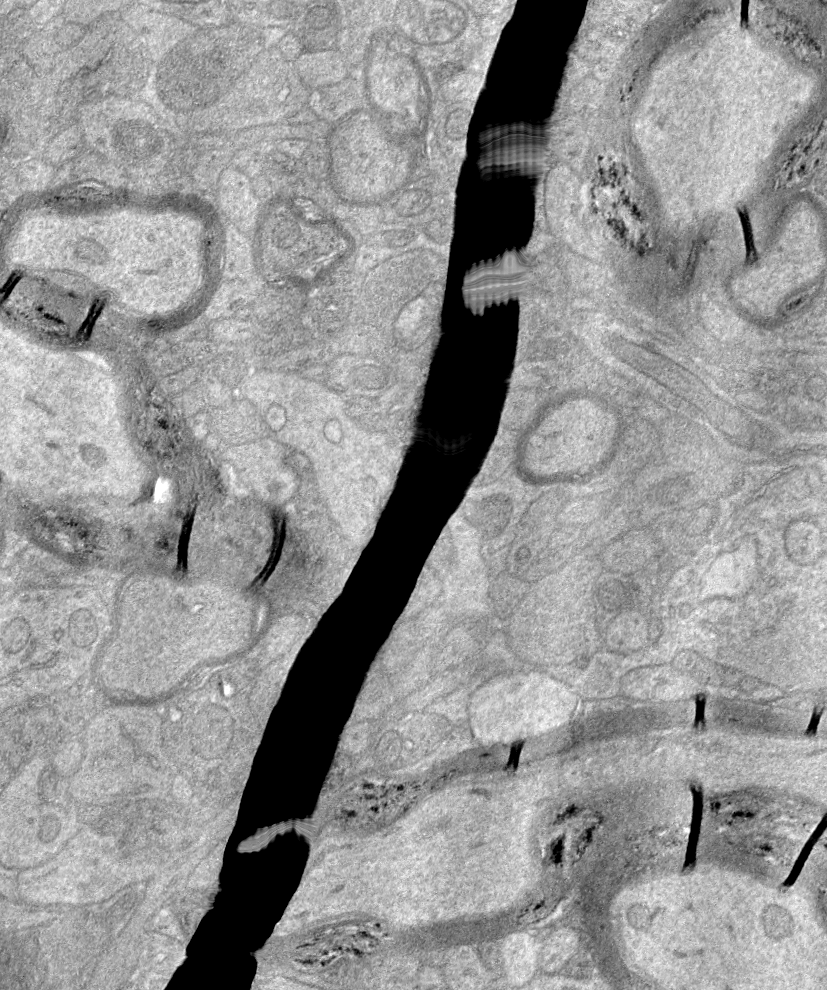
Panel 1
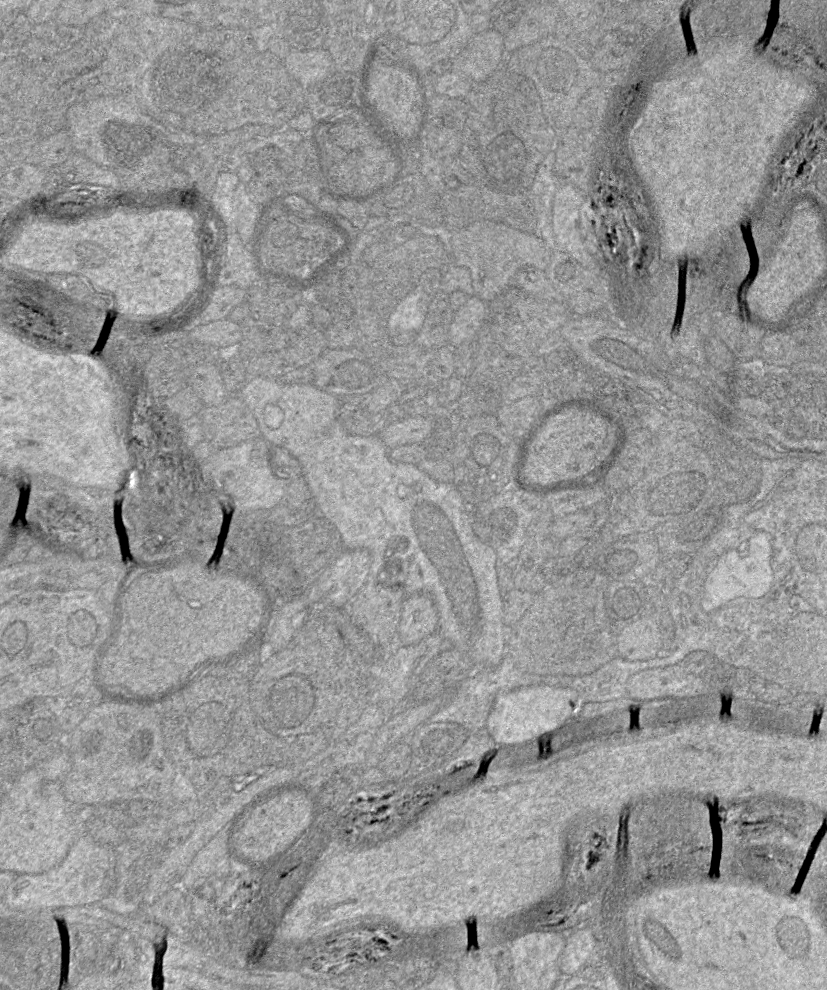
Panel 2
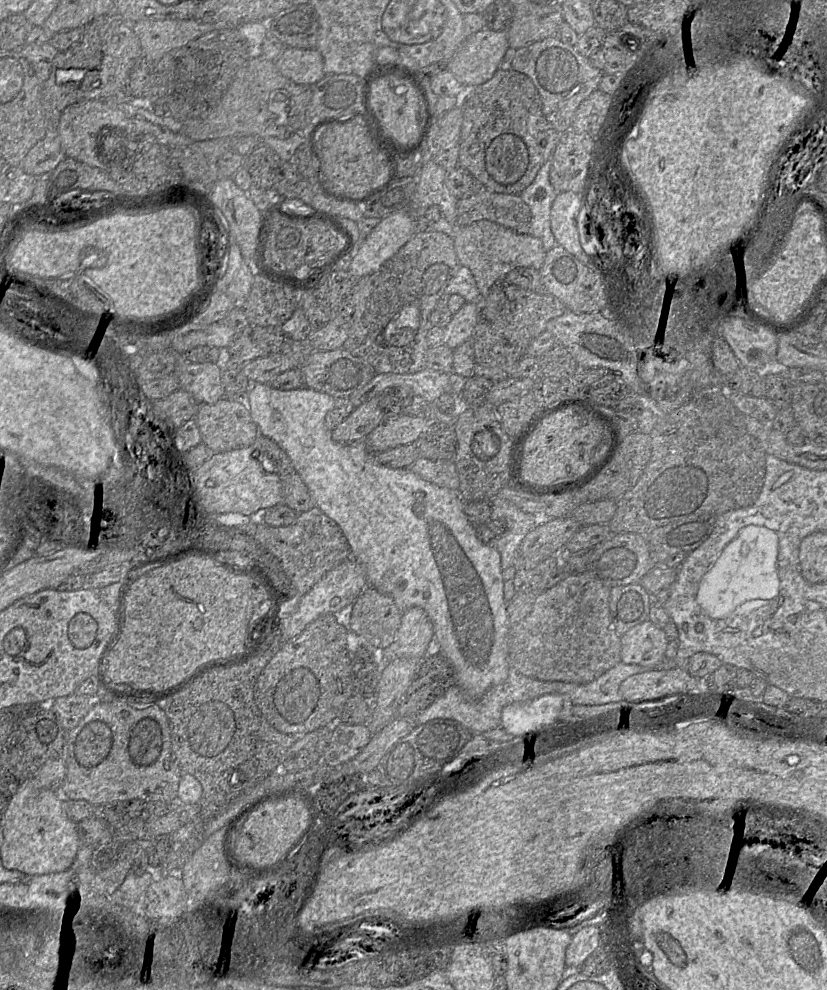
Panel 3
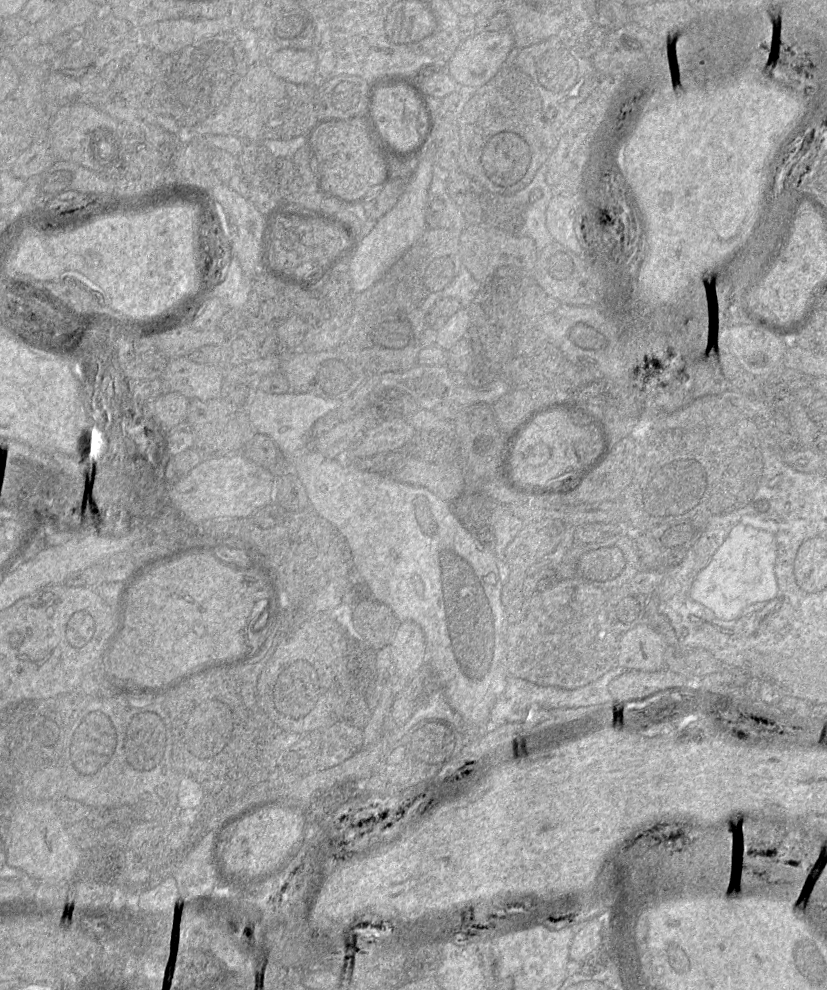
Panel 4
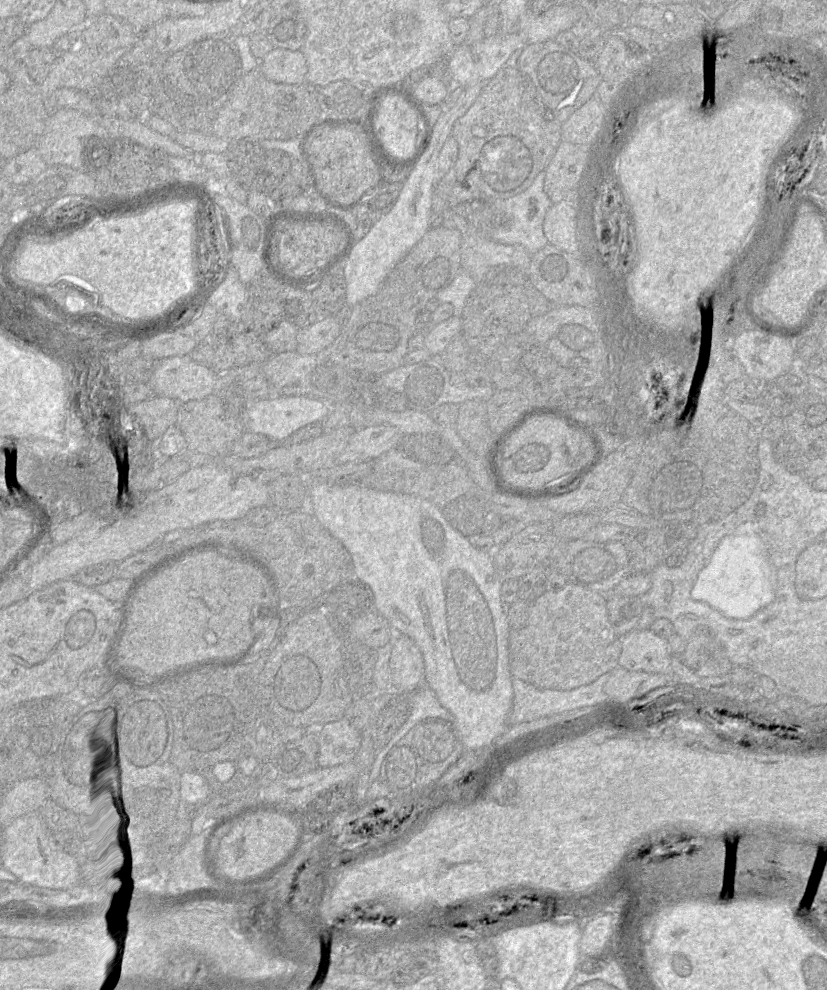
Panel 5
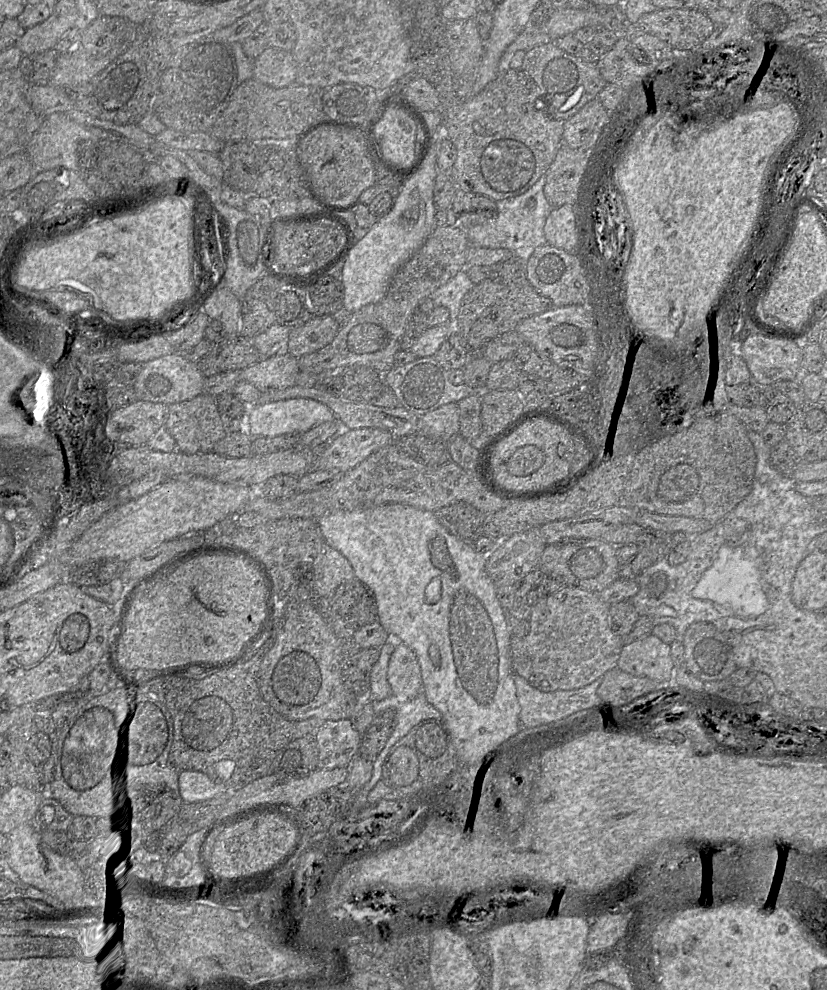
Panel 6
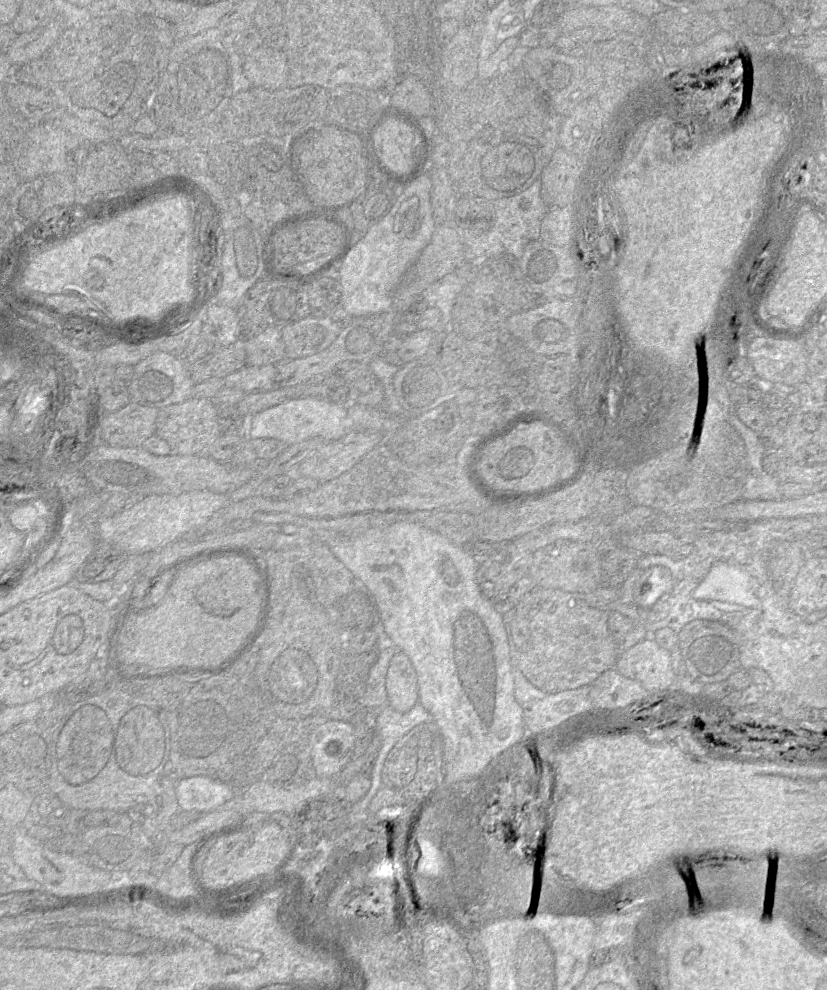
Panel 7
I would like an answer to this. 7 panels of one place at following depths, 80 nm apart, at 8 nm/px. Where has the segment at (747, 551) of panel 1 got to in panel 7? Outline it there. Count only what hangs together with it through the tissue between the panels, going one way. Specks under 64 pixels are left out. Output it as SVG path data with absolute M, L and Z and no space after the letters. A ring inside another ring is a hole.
M715 562L692 596L696 600L721 601L748 608L760 606L760 599L751 586L751 577L726 562Z

